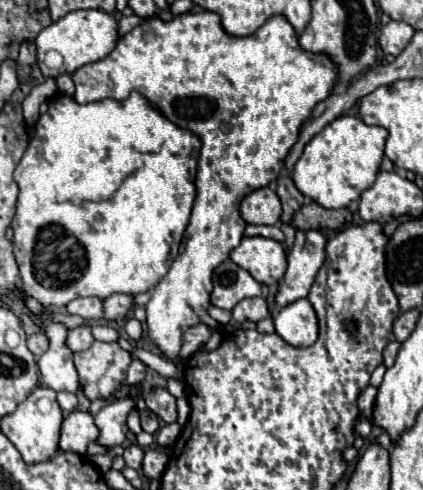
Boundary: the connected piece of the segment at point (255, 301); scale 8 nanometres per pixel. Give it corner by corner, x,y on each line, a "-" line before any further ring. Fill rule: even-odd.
255,296
255,298
247,298
241,300
235,308
233,308
233,318
237,322
259,322
263,318
269,318
269,306
267,306
267,298
265,296

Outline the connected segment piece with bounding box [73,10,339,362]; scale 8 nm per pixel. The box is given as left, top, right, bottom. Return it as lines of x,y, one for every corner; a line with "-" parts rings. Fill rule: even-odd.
209,10
179,14
173,20
165,22
161,18
151,18
135,26
129,34
125,34
115,50
99,60
91,62
77,72
73,72
75,82
75,100
79,104
99,102
105,98
125,100
131,90
141,92
153,106
157,106
171,122
181,128
189,128
195,132
203,146
197,164
197,198
191,212
191,222
185,230
185,240
181,242
179,256
171,264
169,272
155,286
151,300
147,302
147,332
153,344
163,352
163,356
171,362
179,362
179,350
183,344
183,332
197,326
207,324
222,333
217,320
209,316
211,292
213,292
213,270
229,258
231,248
239,244
245,230
245,220
239,214
241,200
257,190
269,186
277,180
289,150
299,140
301,126
309,120
315,106
327,100
339,78
339,66
327,54
313,54
299,46
299,38
291,22
277,14
271,16
259,32
239,38
231,36
221,26
221,16

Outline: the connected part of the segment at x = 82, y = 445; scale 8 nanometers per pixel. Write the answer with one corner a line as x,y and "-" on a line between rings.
73,410
61,426
61,438
59,438
59,448
61,450
71,450
85,454
87,444
97,438
99,430
93,424
93,416
81,410

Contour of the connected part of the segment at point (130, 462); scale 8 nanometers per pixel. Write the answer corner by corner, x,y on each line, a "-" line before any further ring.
127,446
125,448
125,454
123,454
127,466
135,468
135,470
141,470
141,464
143,464
143,450
139,446

